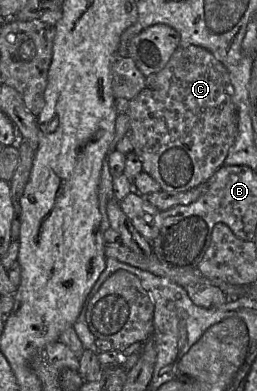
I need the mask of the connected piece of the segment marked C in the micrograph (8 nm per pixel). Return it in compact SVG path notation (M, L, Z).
M200 46L177 48L162 70L146 77L143 90L129 101L128 116L134 152L142 162L143 171L160 185L161 190L168 193L189 191L206 183L224 165L238 134L233 93L226 67Z

